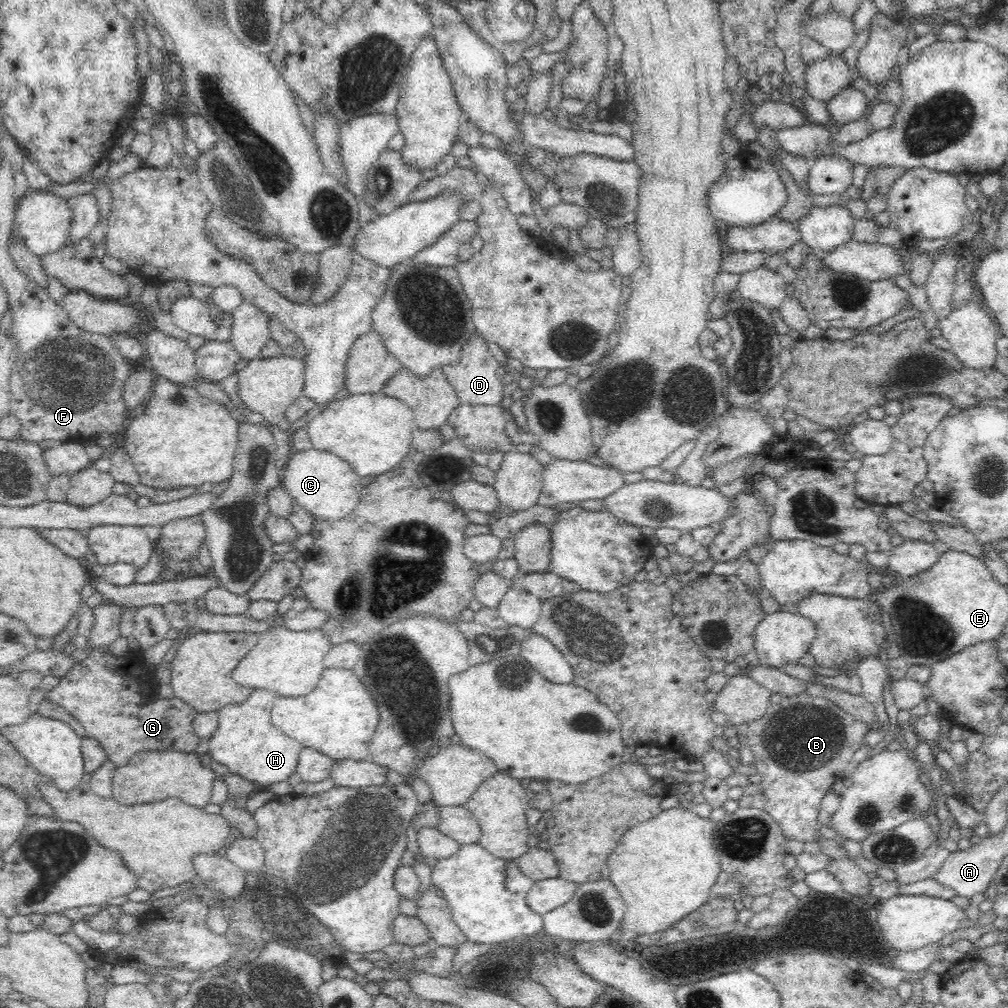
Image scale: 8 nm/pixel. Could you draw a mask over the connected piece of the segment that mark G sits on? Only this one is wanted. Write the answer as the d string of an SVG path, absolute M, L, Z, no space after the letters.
M94 649L60 679L57 686L44 693L45 699L61 706L82 725L88 737L96 739L100 747L106 751L108 759L117 768L126 766L138 751L174 750L192 754L198 748L199 737L194 732L192 721L198 714L189 704L179 698L165 699L158 694L148 694L141 690L138 693L138 682L134 682L134 674L126 674L126 665L118 666L118 656L106 649Z

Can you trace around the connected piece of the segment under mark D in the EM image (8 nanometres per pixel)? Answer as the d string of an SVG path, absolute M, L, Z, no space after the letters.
M478 333L472 336L472 340L462 348L462 356L455 365L444 365L441 368L446 375L450 385L454 389L460 404L469 406L498 406L501 408L504 396L500 364L490 353L488 343Z

